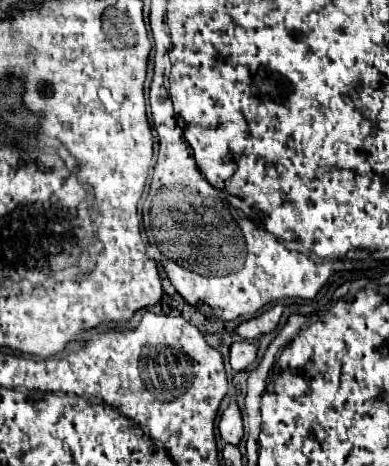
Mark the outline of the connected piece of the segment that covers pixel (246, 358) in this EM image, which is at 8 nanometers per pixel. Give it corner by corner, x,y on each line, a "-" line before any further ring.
241,340
231,346
231,368
235,372
249,368
255,362
255,358
257,358
257,346
253,342

